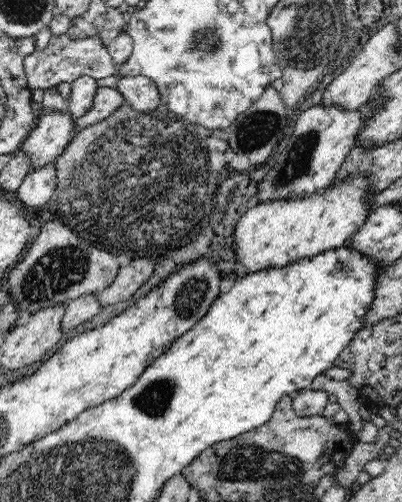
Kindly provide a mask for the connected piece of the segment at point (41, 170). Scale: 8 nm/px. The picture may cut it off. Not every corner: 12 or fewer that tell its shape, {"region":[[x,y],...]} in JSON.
{"region":[[54,163],[36,167],[16,191],[23,207],[44,205],[58,185]]}

